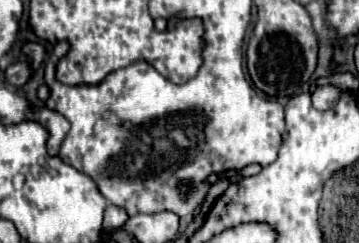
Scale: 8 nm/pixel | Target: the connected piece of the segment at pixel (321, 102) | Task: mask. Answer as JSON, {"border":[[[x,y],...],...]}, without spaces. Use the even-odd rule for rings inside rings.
{"border":[[[326,84],[312,94],[312,106],[316,110],[330,110],[334,108],[334,102],[338,102],[338,98],[340,98],[340,88]]]}

